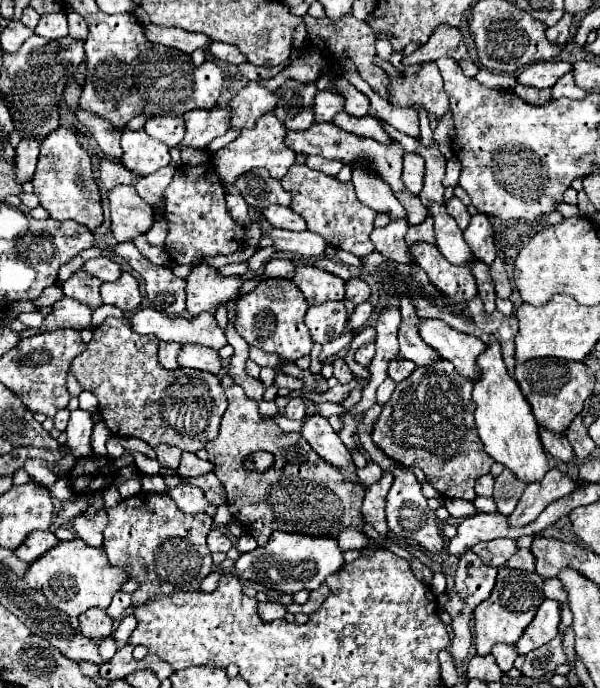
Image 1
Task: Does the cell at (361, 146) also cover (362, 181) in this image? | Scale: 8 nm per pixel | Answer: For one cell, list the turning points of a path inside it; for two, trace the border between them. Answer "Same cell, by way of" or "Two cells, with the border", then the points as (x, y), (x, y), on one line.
Two cells, with the border (352, 168), (353, 166), (365, 166), (371, 174), (376, 174), (377, 178), (382, 178), (390, 186), (398, 201), (404, 206), (407, 220)

